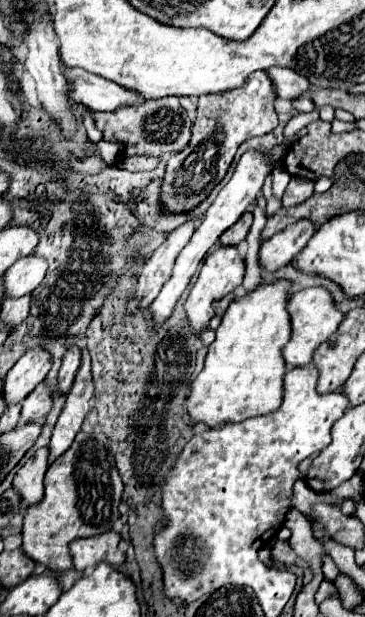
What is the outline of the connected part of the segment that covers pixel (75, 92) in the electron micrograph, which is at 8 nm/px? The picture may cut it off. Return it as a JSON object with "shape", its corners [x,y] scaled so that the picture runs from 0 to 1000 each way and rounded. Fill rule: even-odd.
{"shape":[[[186,110],[175,113],[175,123],[186,136],[197,133],[197,139],[186,139],[192,162],[252,178],[323,178],[334,172],[373,172],[400,165],[400,159],[373,146],[329,143],[323,136],[225,110]]]}

